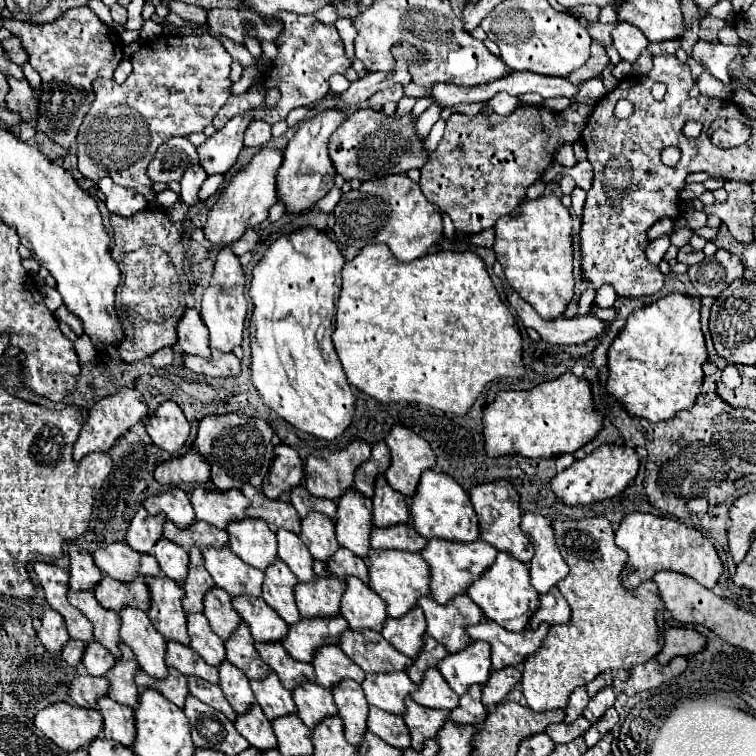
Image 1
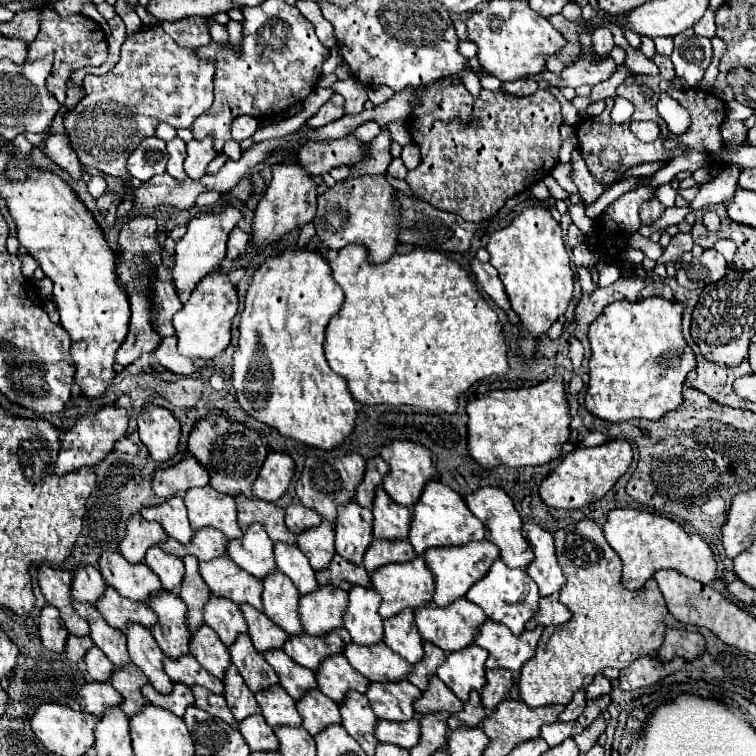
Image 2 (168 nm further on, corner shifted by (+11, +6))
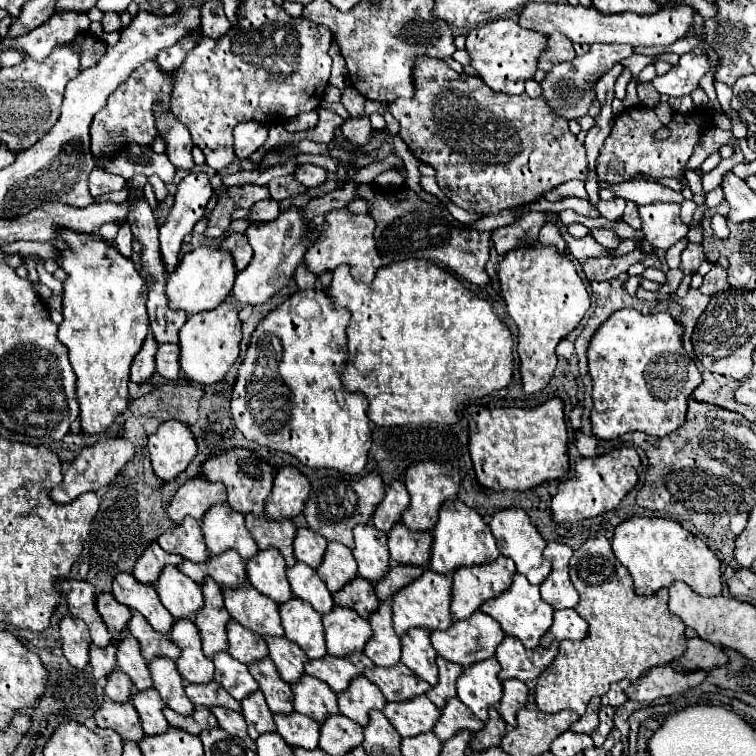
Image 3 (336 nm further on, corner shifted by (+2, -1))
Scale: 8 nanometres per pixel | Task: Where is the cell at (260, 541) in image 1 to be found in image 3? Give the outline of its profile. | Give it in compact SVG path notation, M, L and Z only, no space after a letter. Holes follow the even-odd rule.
M278 549L258 551L252 561L246 563L246 575L250 585L268 595L276 603L284 603L292 597L292 589L286 579L286 563Z

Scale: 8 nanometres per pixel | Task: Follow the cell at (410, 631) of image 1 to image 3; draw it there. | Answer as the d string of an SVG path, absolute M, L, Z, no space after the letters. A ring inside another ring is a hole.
M422 627L408 629L402 635L402 659L410 671L434 685L438 681L436 669L436 651L430 643L430 631Z

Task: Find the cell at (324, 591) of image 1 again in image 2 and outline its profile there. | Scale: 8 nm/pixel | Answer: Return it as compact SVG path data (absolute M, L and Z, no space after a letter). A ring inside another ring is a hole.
M319 586L317 592L301 596L299 614L305 632L311 636L325 636L337 628L343 628L347 604L347 594L335 586Z

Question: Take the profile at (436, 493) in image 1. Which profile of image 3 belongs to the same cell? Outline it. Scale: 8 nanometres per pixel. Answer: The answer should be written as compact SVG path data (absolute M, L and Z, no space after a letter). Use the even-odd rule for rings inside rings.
M458 499L444 501L444 505L440 507L438 523L432 529L432 537L434 541L432 541L432 553L430 553L430 569L436 573L450 575L458 567L488 563L500 555L496 549L494 535L490 533L490 527L484 523L484 519Z

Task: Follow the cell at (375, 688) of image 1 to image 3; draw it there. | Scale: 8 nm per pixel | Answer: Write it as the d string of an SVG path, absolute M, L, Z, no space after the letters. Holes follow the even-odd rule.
M418 695L400 703L386 703L382 713L402 737L414 737L432 731L436 719L440 717L440 709L426 695Z

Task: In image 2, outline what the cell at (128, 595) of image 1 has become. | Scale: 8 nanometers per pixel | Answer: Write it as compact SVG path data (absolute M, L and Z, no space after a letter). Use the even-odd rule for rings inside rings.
M111 586L105 590L105 598L101 598L101 602L97 602L95 608L103 614L109 626L121 632L125 632L131 622L137 622L145 628L157 624L157 614L149 606L133 606L133 602L121 598L121 594L117 594Z

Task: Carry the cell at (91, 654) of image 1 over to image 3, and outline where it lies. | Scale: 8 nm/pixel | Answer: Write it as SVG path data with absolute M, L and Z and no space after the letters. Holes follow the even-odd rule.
M114 669L104 687L104 695L108 695L116 703L124 703L132 697L132 681L126 677L126 673Z

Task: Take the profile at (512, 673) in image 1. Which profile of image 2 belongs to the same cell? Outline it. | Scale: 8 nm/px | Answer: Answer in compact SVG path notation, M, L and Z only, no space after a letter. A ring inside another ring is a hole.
M487 670L487 686L481 692L483 706L487 710L495 710L497 704L505 700L511 688L513 688L511 670Z

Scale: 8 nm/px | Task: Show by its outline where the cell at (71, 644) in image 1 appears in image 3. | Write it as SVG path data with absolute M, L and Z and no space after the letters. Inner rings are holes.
M110 643L108 647L90 645L90 667L96 679L106 677L116 667L116 645Z

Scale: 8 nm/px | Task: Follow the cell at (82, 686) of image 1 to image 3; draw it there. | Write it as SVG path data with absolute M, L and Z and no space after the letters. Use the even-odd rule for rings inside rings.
M106 701L96 709L94 719L98 727L110 727L126 741L140 741L144 737L144 731L132 701L126 701L126 703Z

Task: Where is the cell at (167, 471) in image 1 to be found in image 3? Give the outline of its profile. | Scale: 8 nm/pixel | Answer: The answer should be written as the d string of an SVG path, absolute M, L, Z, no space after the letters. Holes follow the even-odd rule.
M202 475L188 479L172 497L168 505L168 515L174 523L182 523L186 515L196 521L218 501L226 501L226 487L222 483L210 483Z

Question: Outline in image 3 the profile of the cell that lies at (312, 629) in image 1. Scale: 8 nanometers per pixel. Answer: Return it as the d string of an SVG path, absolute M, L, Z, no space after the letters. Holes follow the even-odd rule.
M352 653L350 657L330 657L330 655L328 655L328 657L322 657L322 659L318 659L318 661L306 661L304 673L312 675L312 677L324 681L324 683L328 683L330 689L338 693L338 691L344 691L344 689L348 687L348 683L350 683L356 675L362 675L362 671L364 671L366 667L374 667L374 663L372 663L364 653Z

